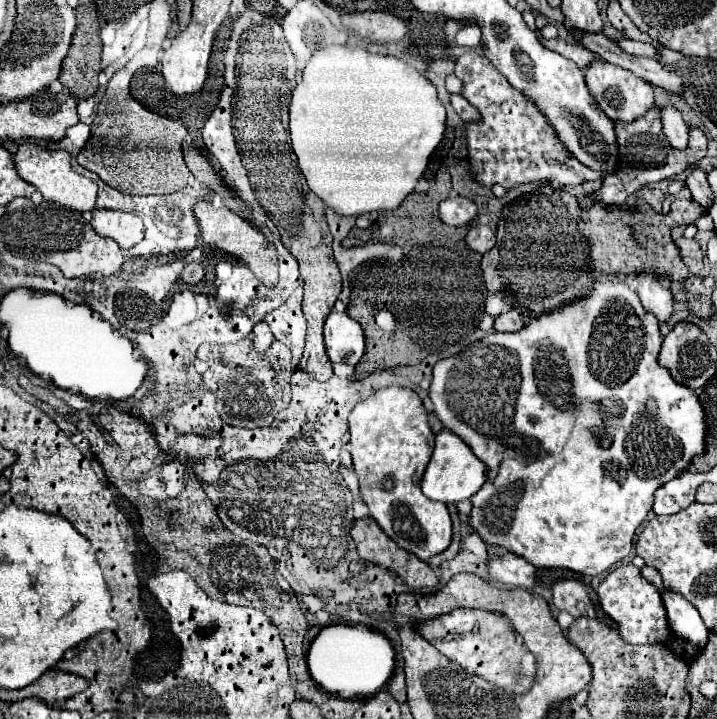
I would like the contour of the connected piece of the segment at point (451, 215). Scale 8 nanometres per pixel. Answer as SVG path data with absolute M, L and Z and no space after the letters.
M451 196L439 204L439 218L449 226L467 226L473 222L477 206L463 196Z

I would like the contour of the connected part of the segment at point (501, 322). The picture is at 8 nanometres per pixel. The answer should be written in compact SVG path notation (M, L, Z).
M515 308L503 312L503 314L499 314L499 316L495 318L495 330L497 330L497 332L515 332L515 330L521 330L523 324L525 324L525 322L523 322L521 314L519 314Z

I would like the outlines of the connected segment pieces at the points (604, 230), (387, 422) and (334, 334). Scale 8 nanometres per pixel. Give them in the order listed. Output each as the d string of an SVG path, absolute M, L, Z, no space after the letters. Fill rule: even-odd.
M545 184L539 190L523 194L503 206L501 220L497 224L497 244L483 254L483 278L487 290L503 290L513 304L517 302L533 314L539 304L545 304L543 298L553 298L557 304L563 304L581 292L589 292L593 280L601 278L601 274L611 276L646 271L657 272L661 280L683 280L688 269L679 258L679 248L671 240L671 229L676 225L669 214L657 214L641 198L637 200L637 210L631 212L609 208L603 202L595 202L589 210L583 210L579 208L579 196L569 188L553 188ZM639 206L645 206L645 210L641 212ZM531 300L535 300L533 306L527 304Z
M387 386L377 390L373 396L361 400L349 416L349 434L351 434L349 446L353 456L353 468L359 478L361 496L369 506L371 516L377 520L377 524L391 540L395 540L401 548L419 556L425 562L431 556L443 552L451 544L451 518L449 518L447 506L443 502L429 500L421 492L421 478L431 458L433 438L435 438L427 418L429 414L423 408L419 394L403 386Z
M331 312L325 320L325 348L331 362L355 366L365 352L365 336L361 326L345 312Z

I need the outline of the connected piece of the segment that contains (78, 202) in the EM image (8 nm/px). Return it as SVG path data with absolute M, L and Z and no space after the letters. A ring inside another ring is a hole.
M23 142L17 150L17 154L13 156L13 162L17 166L17 172L23 180L27 180L29 184L33 184L45 200L49 202L57 202L65 208L77 210L77 212L85 212L85 210L93 210L95 208L95 198L97 198L97 184L91 182L89 178L79 176L73 168L71 168L71 154L65 150L45 150L33 142Z

